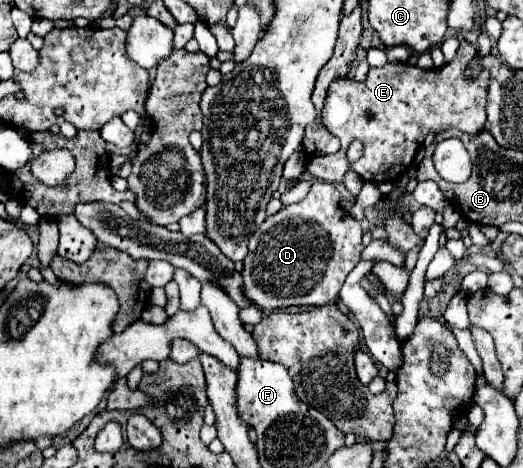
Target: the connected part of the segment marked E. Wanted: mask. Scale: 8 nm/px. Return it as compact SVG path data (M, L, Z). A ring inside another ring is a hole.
M461 43L455 59L441 69L421 71L421 69L411 67L407 63L397 63L397 65L387 63L385 67L371 67L365 81L357 81L357 79L351 79L351 77L335 79L329 85L329 91L327 91L327 97L325 97L323 125L335 137L339 137L341 149L333 155L311 157L307 163L307 171L315 179L327 181L327 183L341 183L345 171L349 171L349 169L353 169L363 181L371 181L371 183L395 181L397 177L401 177L409 169L409 165L413 165L415 151L423 145L423 139L429 133L437 135L445 129L459 129L463 133L479 133L485 127L485 121L487 121L487 115L485 115L487 85L479 85L477 81L469 83L465 79L465 69L467 69L469 61L473 59L473 55L475 55L475 47L471 43ZM353 139L361 139L363 145L365 145L365 151L363 151L363 159L349 165L347 159L345 159L345 151L347 151L347 147Z

